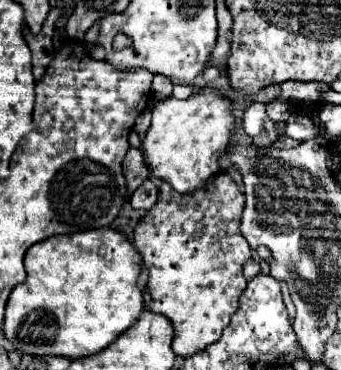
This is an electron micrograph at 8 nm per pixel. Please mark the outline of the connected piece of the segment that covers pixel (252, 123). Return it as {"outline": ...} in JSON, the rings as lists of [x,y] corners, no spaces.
{"outline":[[[252,103],[244,115],[242,115],[242,127],[246,131],[246,135],[256,137],[256,133],[262,131],[262,119],[266,117],[266,105],[264,103]]]}

